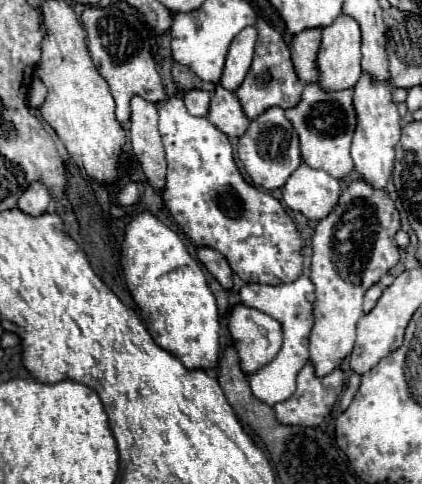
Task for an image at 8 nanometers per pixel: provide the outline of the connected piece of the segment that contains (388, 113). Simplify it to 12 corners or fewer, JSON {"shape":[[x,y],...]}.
{"shape":[[363,74],[351,158],[367,184],[391,180],[401,118],[391,84]]}

